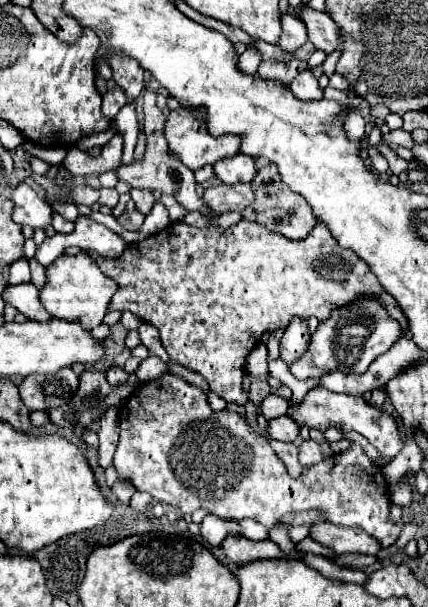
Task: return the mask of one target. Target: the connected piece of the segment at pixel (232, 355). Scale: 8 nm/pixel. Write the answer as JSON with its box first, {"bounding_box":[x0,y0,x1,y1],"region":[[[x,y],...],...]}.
{"bounding_box":[87,221,407,403],"region":[[[177,221],[139,243],[127,245],[117,259],[101,257],[95,251],[87,253],[97,261],[99,269],[119,285],[109,303],[109,311],[131,311],[139,319],[155,325],[171,361],[201,373],[207,379],[209,389],[227,403],[247,403],[247,393],[241,385],[247,355],[257,347],[263,333],[285,329],[293,317],[309,319],[313,315],[319,321],[325,321],[333,309],[355,301],[359,295],[375,295],[385,305],[387,313],[401,323],[403,331],[407,331],[407,319],[395,299],[383,291],[363,259],[335,243],[335,237],[325,223],[317,223],[305,239],[291,241],[251,221],[239,221],[227,231],[213,227],[195,229]]]}

